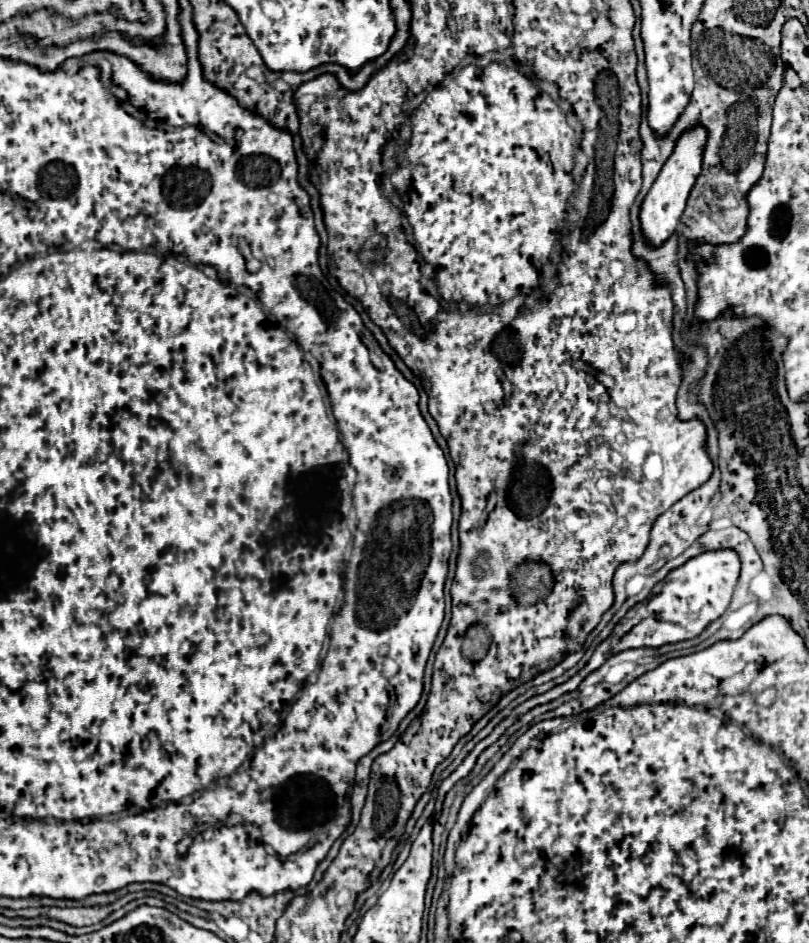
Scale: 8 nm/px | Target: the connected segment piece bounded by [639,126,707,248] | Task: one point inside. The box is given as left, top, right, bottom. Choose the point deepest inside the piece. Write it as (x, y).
(661, 210)

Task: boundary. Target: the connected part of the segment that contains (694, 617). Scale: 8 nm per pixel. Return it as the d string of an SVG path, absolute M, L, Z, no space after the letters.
M713 550L713 552L703 552L691 560L687 560L683 566L671 570L665 580L657 582L651 596L645 598L643 602L635 604L621 620L619 624L613 628L611 636L607 640L603 640L591 660L587 662L585 668L581 668L573 678L569 678L567 682L551 688L549 692L545 694L539 694L539 696L533 696L529 700L525 700L523 704L519 704L515 710L514 715L510 715L506 719L503 719L488 735L485 740L481 740L467 756L465 760L457 766L457 770L451 772L449 778L443 780L443 784L439 786L439 796L437 796L437 802L443 802L445 794L451 790L451 786L455 782L459 782L461 778L465 778L471 768L475 766L475 760L477 756L489 747L489 744L496 742L500 736L513 725L518 718L516 716L523 716L527 710L535 708L537 704L545 704L545 702L551 702L555 698L559 698L561 694L565 692L571 692L575 690L583 680L585 676L589 676L593 670L597 670L609 656L617 654L617 652L623 652L623 650L629 650L629 648L659 648L663 644L671 644L671 642L679 642L679 640L691 640L695 636L699 636L713 620L717 620L729 606L731 602L731 596L733 596L733 588L735 588L735 582L739 578L739 556L733 552L733 550Z

